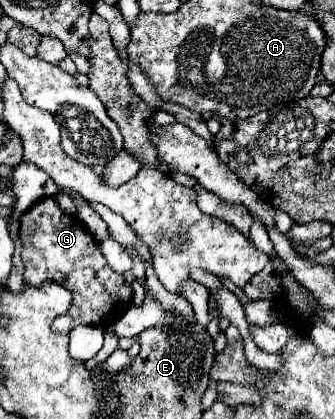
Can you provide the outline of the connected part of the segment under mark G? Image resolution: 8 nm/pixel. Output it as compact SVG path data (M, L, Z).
M41 198L21 216L19 238L23 244L21 258L25 264L25 282L39 286L45 280L55 280L73 294L73 304L69 308L71 326L97 326L113 318L117 322L131 306L131 284L127 284L123 274L109 268L99 250L99 242L89 234L87 226L77 216L65 214L55 198Z

